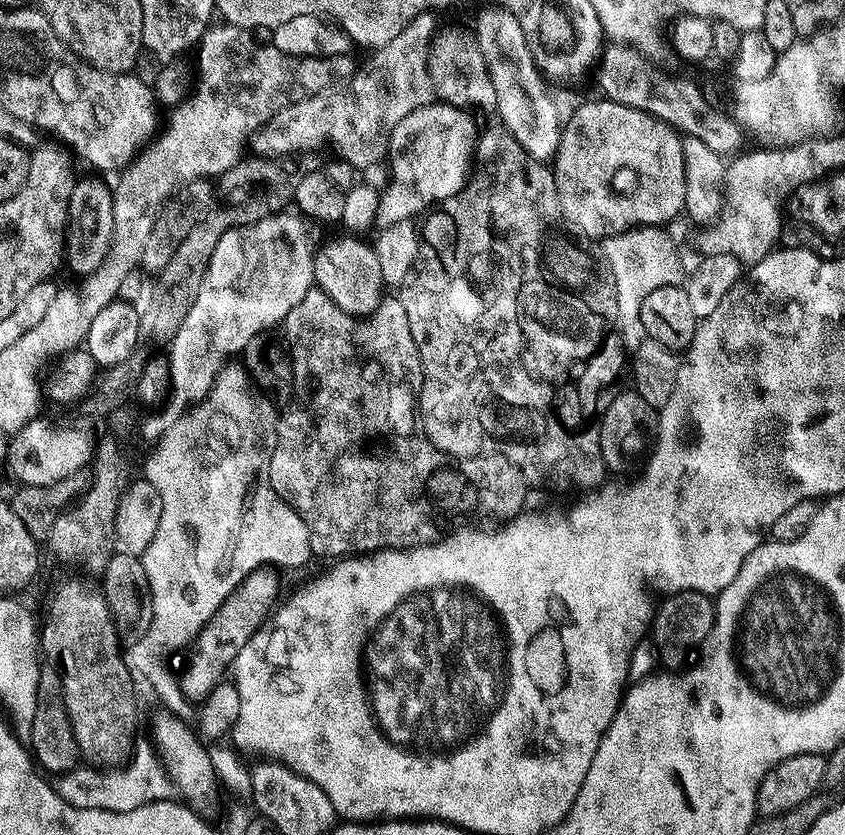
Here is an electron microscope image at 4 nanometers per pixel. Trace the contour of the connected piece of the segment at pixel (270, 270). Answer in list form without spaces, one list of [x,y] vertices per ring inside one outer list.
[[[271,215],[258,221],[257,224],[228,228],[214,246],[205,272],[210,274],[218,272],[218,282],[226,282],[228,278],[228,292],[226,294],[204,292],[202,300],[194,302],[189,316],[180,328],[180,333],[171,333],[166,359],[169,368],[170,400],[172,396],[172,408],[176,414],[183,413],[189,406],[195,405],[201,393],[209,387],[214,367],[212,368],[212,352],[204,345],[204,336],[212,343],[212,348],[218,355],[228,356],[224,358],[233,357],[240,354],[240,346],[245,340],[257,339],[261,335],[259,332],[264,332],[275,324],[277,327],[284,321],[286,314],[290,314],[290,310],[294,310],[294,306],[298,306],[298,302],[302,302],[302,298],[306,298],[306,294],[313,291],[316,275],[314,248],[308,245],[308,236],[304,233],[303,226],[299,224],[301,221],[295,215],[292,215],[293,217],[286,215]]]

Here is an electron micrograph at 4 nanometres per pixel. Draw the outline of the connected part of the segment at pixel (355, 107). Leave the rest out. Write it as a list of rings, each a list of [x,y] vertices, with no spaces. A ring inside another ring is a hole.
[[[361,63],[352,76],[352,92],[343,92],[342,89],[333,87],[331,90],[320,92],[317,96],[307,96],[302,102],[292,104],[286,110],[274,114],[274,118],[270,118],[258,131],[252,133],[250,145],[252,144],[253,150],[251,151],[257,157],[284,156],[292,152],[291,148],[306,147],[308,140],[313,140],[316,144],[322,143],[325,132],[329,142],[336,147],[335,155],[350,162],[356,169],[364,170],[375,160],[383,161],[388,150],[388,138],[394,126],[398,126],[402,118],[406,118],[406,114],[404,108],[400,108],[400,104],[388,104],[388,86],[380,86],[378,82],[376,88],[376,80],[378,80],[378,70],[366,70],[364,63]]]

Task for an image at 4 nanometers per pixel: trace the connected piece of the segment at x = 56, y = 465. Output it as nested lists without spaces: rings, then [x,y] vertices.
[[[33,419],[26,426],[13,435],[15,440],[6,454],[6,464],[9,472],[25,487],[34,485],[49,485],[61,478],[81,471],[89,465],[95,453],[95,445],[88,431],[80,426],[64,424],[58,428],[54,426],[42,427],[39,419]]]

